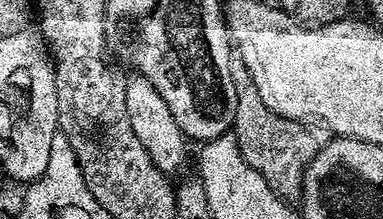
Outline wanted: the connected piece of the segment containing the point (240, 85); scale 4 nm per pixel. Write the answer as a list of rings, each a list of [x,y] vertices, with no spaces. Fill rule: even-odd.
[[[239,58],[233,59],[230,78],[236,91],[236,117],[232,123],[242,158],[275,190],[277,196],[292,202],[300,195],[306,166],[334,138],[332,131],[319,122],[288,120],[270,111],[252,84],[250,74]]]

